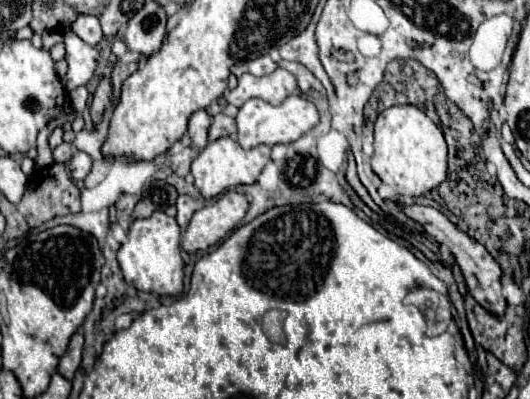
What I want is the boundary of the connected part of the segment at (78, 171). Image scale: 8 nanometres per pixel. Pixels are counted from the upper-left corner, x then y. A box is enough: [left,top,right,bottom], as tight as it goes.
[70,152,92,180]

